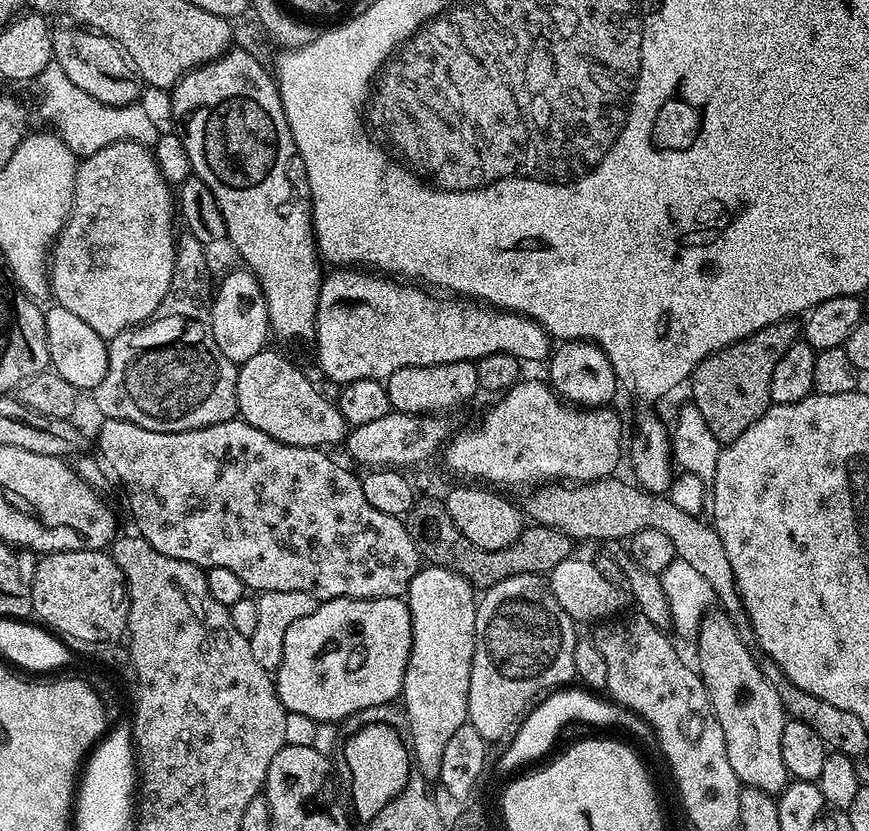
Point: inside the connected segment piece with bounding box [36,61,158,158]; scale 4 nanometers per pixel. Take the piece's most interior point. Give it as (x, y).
(87, 125)

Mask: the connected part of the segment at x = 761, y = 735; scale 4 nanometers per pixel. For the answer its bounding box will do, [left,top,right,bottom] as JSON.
[698,618,790,794]

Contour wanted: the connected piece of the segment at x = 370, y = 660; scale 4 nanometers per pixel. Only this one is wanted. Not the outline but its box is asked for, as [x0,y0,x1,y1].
[274,597,412,722]

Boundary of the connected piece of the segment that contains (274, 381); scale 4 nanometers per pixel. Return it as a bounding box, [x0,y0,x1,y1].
[236,350,350,449]

